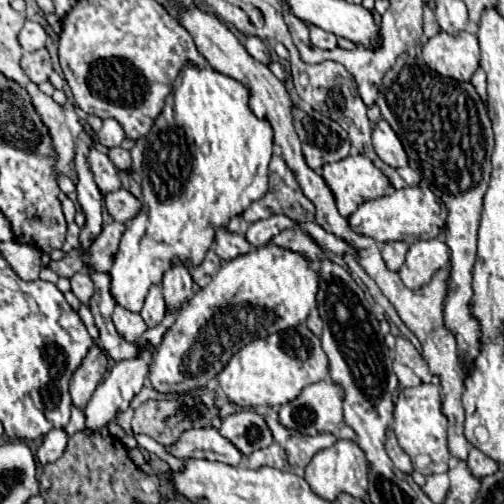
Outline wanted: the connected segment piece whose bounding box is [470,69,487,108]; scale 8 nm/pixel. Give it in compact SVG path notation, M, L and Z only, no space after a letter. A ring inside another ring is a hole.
M477 69L476 74L472 76L472 80L470 80L470 84L476 88L476 92L480 94L480 98L482 98L482 102L484 102L484 106L487 108L487 77L484 76L483 69Z

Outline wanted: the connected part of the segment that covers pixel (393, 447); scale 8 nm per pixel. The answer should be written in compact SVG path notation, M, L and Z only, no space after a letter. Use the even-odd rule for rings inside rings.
M388 430L388 436L386 436L388 440L386 440L386 448L388 448L388 456L392 458L392 462L394 462L394 466L398 468L398 470L402 470L404 474L412 474L412 460L410 460L410 456L398 446L398 440L396 440L396 436L394 436L394 432L392 430Z

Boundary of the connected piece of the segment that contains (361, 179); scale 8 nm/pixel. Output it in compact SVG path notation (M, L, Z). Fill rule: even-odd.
M360 154L324 164L322 170L322 178L332 190L336 208L344 218L350 216L364 200L380 198L390 188L388 178Z

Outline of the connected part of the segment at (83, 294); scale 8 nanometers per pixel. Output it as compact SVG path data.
M80 272L76 276L70 278L70 284L72 284L72 292L76 294L76 298L88 306L90 298L94 296L94 282L92 278L86 274L86 272Z

